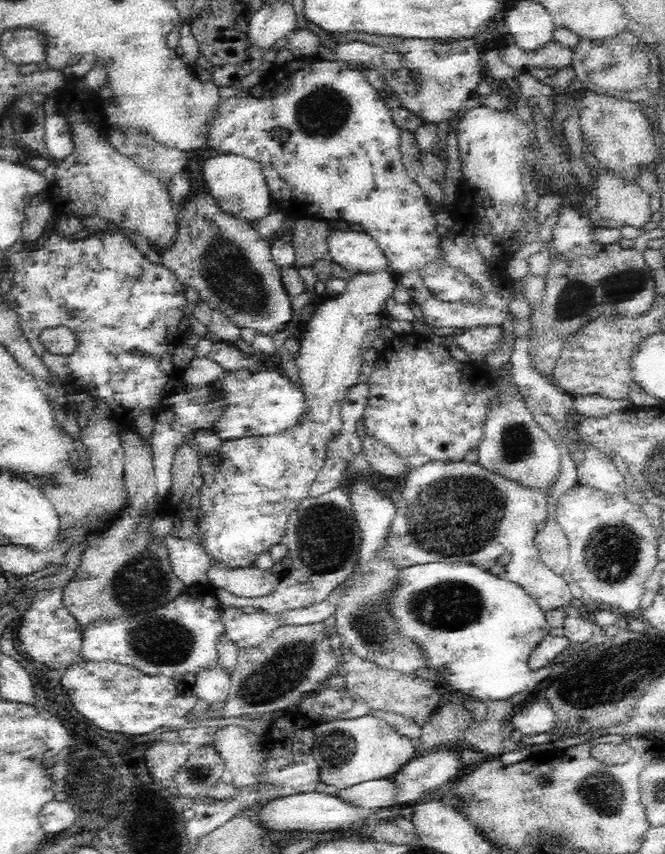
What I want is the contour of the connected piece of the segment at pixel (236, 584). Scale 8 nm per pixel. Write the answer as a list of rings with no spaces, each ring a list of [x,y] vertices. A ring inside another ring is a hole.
[[[214,566],[207,577],[216,589],[244,599],[272,597],[279,586],[278,575],[255,567],[229,570]]]

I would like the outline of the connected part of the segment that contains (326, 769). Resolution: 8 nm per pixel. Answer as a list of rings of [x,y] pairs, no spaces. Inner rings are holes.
[[[372,715],[356,719],[317,722],[315,731],[316,740],[312,750],[313,756],[319,766],[320,781],[332,784],[338,790],[346,790],[346,788],[362,784],[362,782],[384,779],[392,780],[410,760],[419,755],[418,750],[416,750],[418,740],[398,734],[388,722]]]

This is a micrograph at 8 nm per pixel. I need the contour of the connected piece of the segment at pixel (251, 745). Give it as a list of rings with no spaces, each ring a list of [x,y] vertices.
[[[226,724],[216,729],[212,745],[233,776],[235,787],[254,784],[259,764],[264,760],[263,746],[254,732],[238,724]]]

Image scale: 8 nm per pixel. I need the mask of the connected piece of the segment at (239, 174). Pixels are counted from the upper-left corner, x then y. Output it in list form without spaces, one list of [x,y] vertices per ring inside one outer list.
[[[218,153],[216,156],[210,156],[202,164],[200,178],[206,184],[207,193],[216,200],[216,207],[222,213],[249,222],[261,219],[268,213],[268,206],[272,202],[271,192],[260,164],[252,159],[237,154]]]

